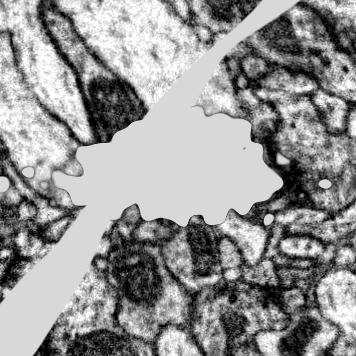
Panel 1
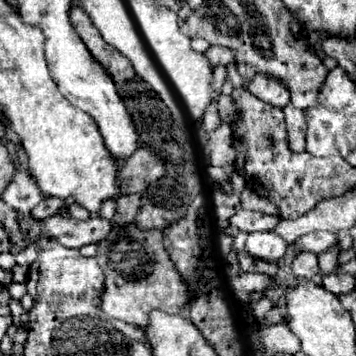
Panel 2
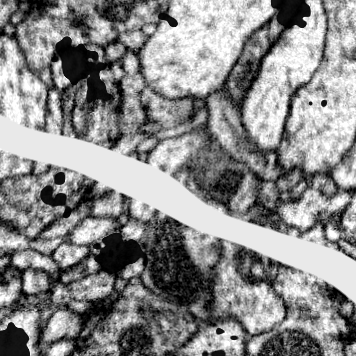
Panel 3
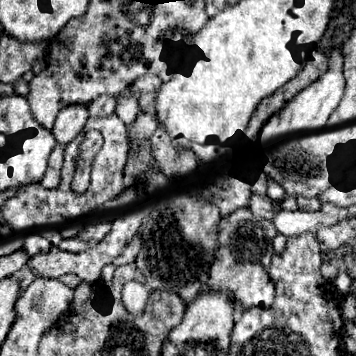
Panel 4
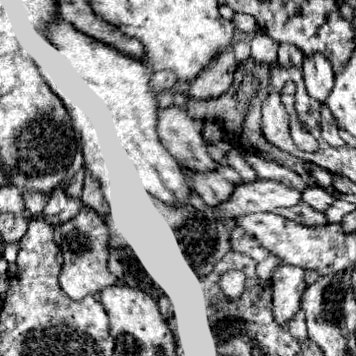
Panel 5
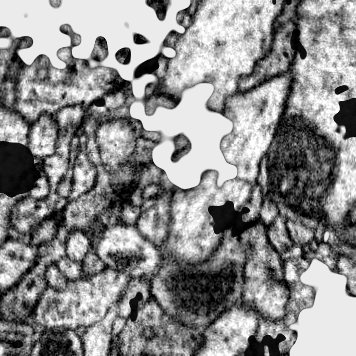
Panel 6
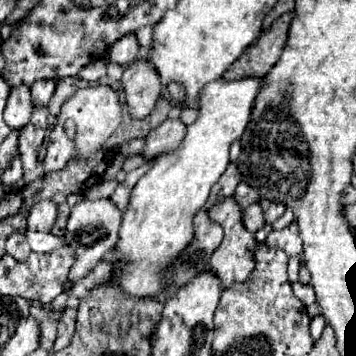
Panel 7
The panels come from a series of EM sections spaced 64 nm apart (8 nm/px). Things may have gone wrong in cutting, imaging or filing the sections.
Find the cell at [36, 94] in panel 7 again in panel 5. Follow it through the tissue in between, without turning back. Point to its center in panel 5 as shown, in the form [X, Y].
[287, 56]

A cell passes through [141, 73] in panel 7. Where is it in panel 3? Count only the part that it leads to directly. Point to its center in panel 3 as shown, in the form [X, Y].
[169, 112]

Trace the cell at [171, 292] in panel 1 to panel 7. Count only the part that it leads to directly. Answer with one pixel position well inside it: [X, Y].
[234, 261]

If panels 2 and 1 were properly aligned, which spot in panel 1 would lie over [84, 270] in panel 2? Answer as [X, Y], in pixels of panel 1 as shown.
[92, 285]

